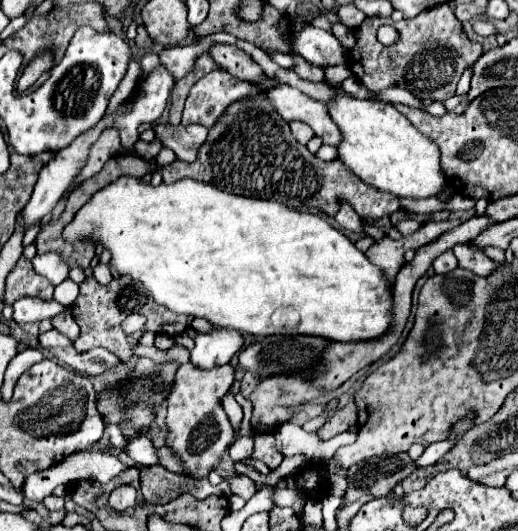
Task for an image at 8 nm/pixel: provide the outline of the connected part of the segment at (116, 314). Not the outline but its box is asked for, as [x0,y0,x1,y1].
[72,276,190,362]

